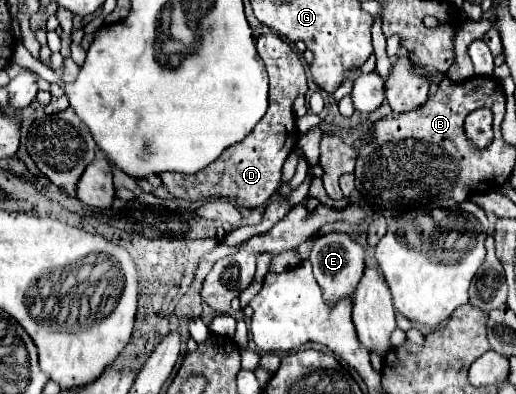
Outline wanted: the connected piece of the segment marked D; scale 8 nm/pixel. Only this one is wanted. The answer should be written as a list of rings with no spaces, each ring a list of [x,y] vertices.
[[[269,31],[257,39],[257,53],[265,63],[269,75],[269,109],[255,125],[255,129],[239,143],[225,149],[207,169],[195,175],[183,173],[159,173],[165,189],[183,201],[209,201],[209,199],[223,199],[245,209],[253,209],[265,205],[269,197],[281,189],[281,167],[291,153],[293,145],[297,143],[297,127],[295,127],[295,113],[293,101],[297,95],[307,91],[307,77],[305,69],[297,57],[297,53],[287,45],[277,33]]]

